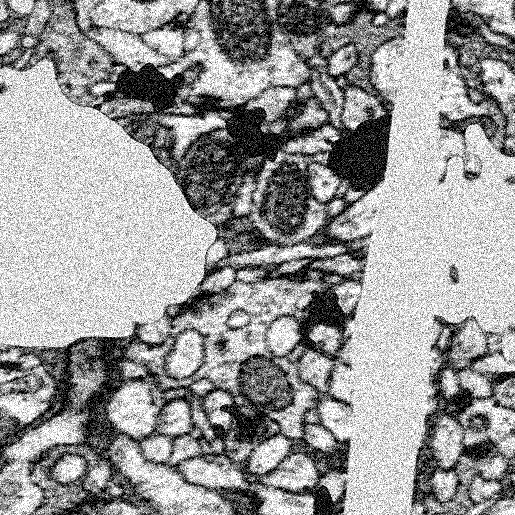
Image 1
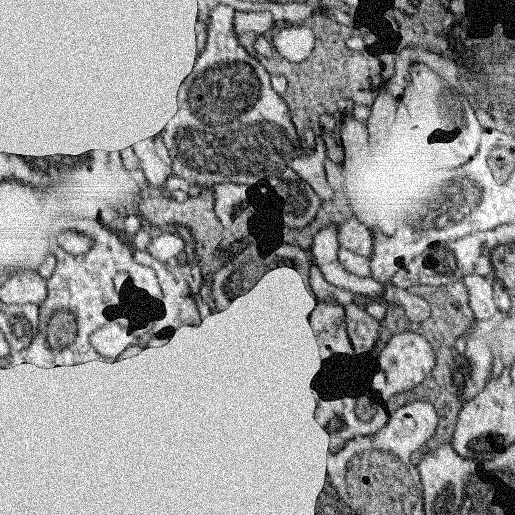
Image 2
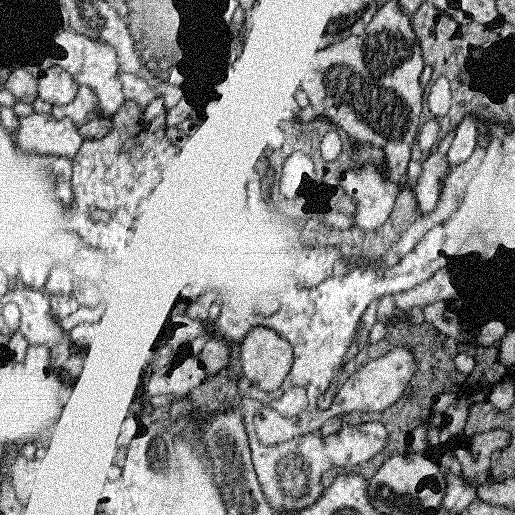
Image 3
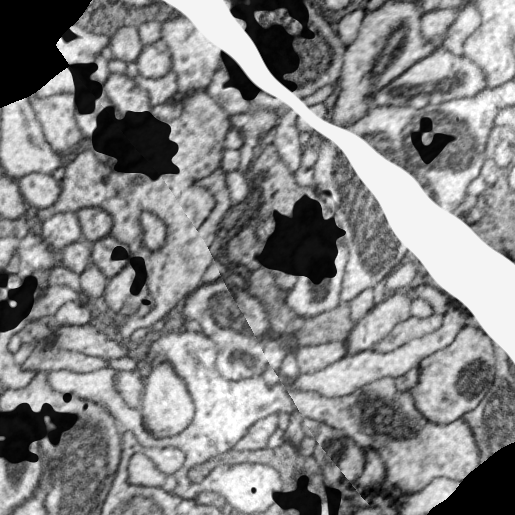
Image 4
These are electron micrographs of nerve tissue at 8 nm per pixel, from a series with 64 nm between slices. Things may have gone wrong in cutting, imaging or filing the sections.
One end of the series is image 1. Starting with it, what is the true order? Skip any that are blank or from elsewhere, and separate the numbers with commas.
1, 2, 4, 3

